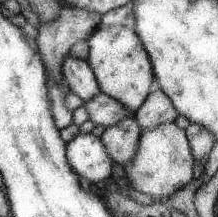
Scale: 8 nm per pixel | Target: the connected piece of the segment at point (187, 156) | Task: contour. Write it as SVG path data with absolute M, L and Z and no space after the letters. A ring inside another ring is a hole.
M179 122L162 123L154 129L144 129L140 132L136 157L123 167L124 176L121 182L130 183L136 191L156 199L172 196L185 188L194 177L195 157L190 146L189 136Z

